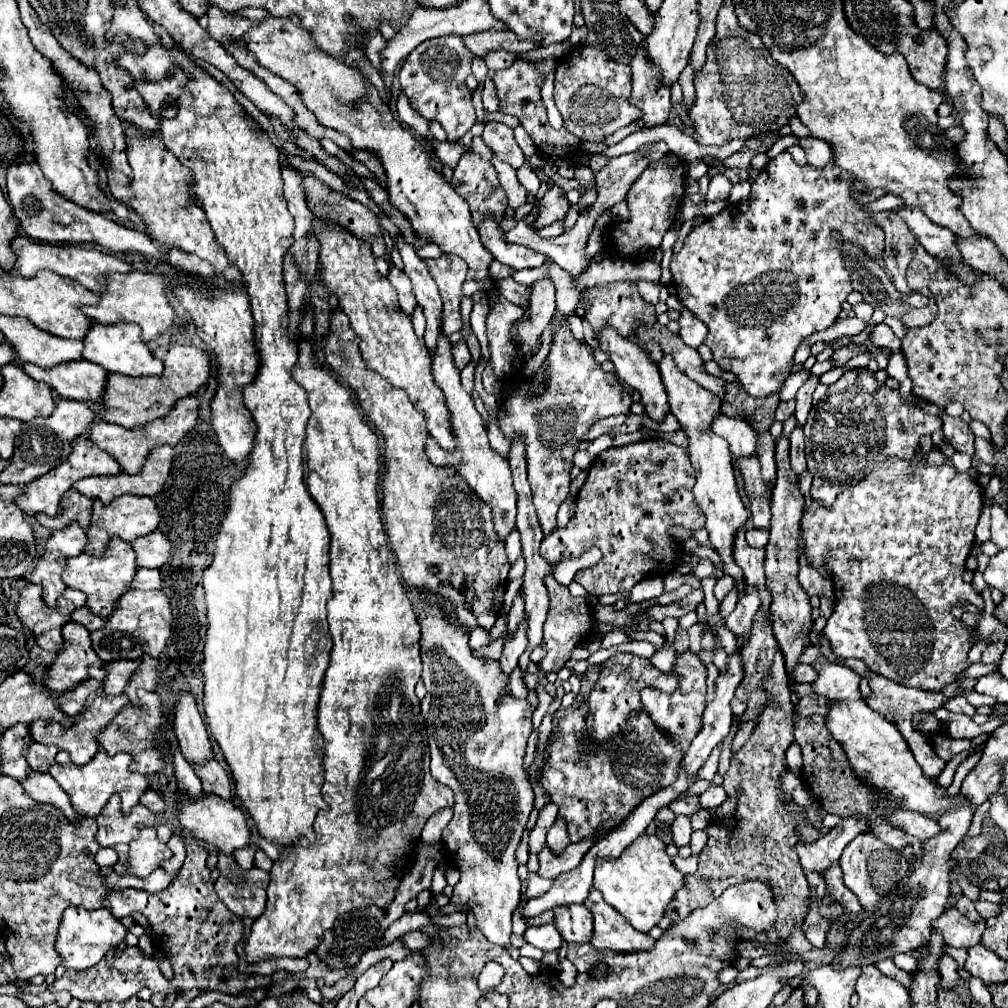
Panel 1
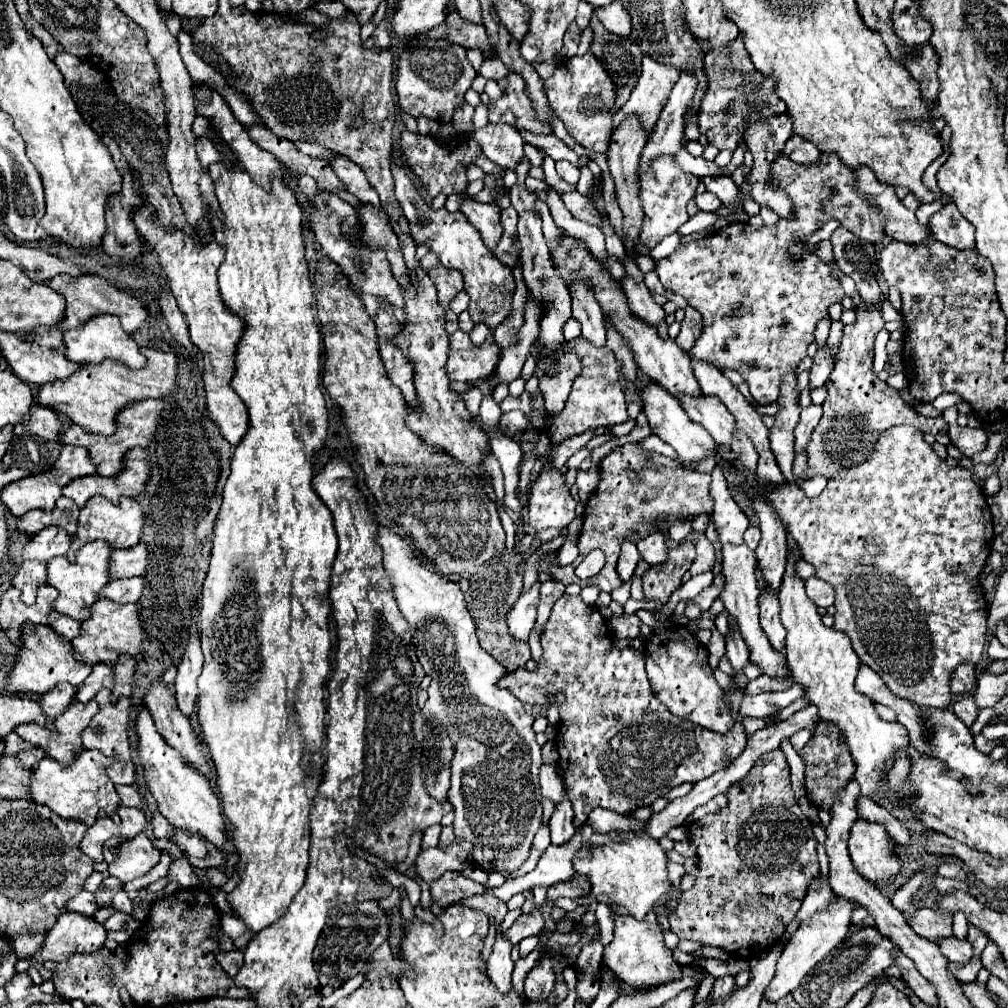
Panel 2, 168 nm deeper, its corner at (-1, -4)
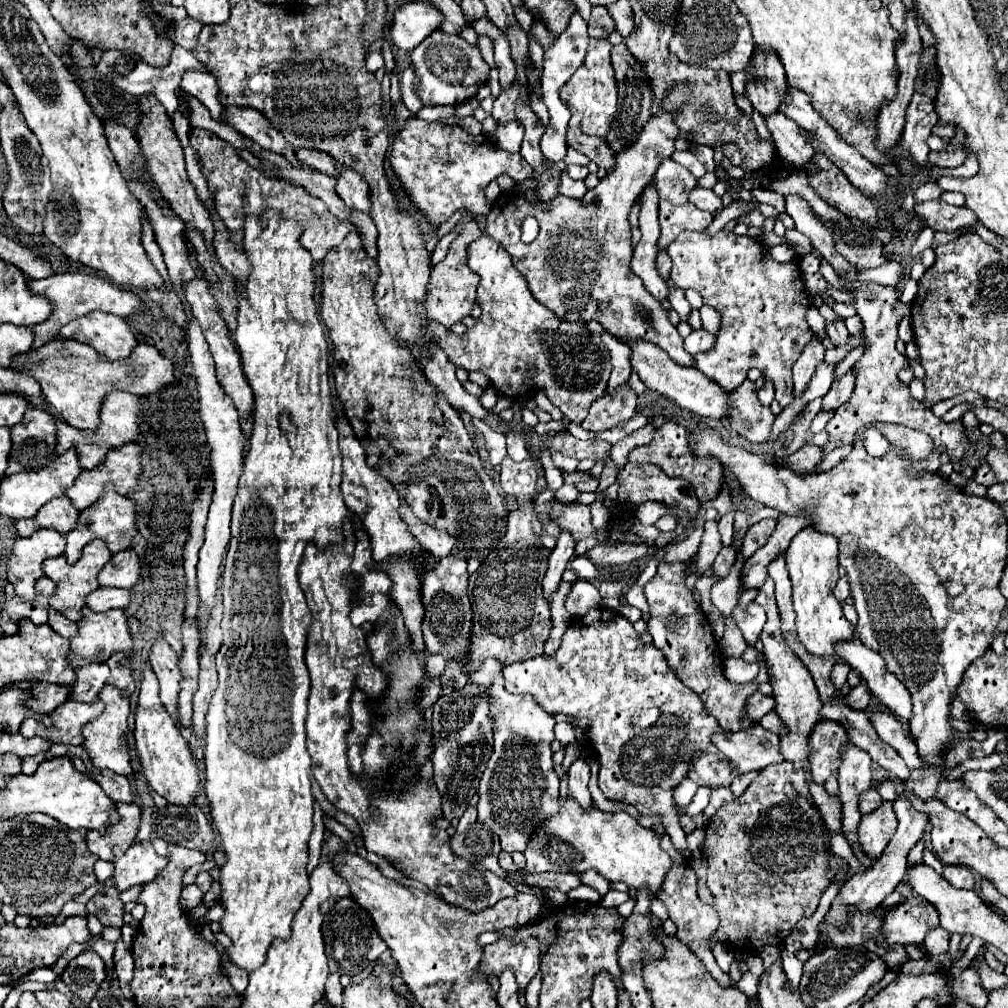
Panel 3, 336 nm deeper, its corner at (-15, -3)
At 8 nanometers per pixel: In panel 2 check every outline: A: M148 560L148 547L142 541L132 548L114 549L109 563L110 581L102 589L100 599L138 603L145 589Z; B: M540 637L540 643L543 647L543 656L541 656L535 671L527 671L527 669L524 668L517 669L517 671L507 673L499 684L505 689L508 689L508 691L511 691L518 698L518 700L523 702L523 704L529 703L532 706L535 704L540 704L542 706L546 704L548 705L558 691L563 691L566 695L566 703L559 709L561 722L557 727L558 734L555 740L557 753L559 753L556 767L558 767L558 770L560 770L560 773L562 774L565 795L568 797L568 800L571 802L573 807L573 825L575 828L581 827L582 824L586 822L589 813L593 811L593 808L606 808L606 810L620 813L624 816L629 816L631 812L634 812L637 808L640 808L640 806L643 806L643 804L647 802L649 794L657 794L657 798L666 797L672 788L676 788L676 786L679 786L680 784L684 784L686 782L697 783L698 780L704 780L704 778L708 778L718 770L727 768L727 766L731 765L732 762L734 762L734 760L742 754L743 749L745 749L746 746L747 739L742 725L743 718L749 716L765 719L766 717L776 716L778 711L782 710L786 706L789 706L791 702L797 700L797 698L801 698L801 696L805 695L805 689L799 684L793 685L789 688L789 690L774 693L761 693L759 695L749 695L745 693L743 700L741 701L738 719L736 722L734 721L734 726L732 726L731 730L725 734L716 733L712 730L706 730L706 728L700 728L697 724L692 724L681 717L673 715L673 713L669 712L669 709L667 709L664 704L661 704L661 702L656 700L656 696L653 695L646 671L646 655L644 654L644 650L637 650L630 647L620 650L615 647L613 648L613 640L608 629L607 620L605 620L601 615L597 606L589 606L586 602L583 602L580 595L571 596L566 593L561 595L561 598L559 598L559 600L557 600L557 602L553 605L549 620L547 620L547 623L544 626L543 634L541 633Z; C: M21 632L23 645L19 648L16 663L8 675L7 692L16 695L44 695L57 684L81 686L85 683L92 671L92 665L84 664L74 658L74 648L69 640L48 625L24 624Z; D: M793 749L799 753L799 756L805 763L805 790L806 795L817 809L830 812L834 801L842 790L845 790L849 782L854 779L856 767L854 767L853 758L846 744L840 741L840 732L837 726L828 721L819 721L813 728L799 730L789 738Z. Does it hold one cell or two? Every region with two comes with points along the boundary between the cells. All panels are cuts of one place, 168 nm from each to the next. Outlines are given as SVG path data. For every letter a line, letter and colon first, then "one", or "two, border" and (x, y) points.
A: two, border (143, 576), (126, 577), (110, 579)
B: one
C: one
D: two, border (817, 724), (809, 739), (799, 753)

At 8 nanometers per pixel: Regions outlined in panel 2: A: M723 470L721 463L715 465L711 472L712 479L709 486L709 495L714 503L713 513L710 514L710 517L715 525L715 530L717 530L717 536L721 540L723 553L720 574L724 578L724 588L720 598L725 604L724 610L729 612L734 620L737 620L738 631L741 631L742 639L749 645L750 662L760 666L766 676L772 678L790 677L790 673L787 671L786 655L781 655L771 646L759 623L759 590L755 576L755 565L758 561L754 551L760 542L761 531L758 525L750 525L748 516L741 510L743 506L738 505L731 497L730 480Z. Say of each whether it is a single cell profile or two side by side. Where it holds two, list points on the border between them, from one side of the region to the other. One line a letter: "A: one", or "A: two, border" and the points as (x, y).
A: two, border (749, 524), (744, 531), (743, 539), (753, 551)

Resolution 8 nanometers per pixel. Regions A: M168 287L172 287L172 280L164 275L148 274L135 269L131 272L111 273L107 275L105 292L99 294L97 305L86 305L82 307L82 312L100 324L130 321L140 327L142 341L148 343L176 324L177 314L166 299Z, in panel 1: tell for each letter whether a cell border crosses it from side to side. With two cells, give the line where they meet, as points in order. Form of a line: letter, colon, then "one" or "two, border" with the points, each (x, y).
A: one

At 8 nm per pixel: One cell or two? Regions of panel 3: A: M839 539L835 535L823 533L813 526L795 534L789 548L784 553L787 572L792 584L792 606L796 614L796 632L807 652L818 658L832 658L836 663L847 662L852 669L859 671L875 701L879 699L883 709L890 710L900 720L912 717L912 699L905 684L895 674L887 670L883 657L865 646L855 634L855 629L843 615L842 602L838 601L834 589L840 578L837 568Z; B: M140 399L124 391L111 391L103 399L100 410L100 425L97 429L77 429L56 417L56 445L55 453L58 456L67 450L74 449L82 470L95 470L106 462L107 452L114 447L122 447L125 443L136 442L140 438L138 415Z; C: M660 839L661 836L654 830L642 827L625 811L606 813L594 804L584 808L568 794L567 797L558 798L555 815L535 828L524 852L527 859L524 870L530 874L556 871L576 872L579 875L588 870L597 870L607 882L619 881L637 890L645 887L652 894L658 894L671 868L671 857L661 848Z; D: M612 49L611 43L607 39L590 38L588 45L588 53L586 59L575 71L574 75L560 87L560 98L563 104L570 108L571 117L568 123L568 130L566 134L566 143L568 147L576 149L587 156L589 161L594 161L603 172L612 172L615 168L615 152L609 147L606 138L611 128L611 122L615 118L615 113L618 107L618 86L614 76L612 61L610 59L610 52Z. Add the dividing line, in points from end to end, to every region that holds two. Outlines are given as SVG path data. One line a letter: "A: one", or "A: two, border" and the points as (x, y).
A: two, border (855, 636), (839, 641), (833, 647), (844, 661)
B: one
C: one
D: two, border (570, 108), (580, 114), (579, 128), (585, 134), (601, 136), (605, 139)

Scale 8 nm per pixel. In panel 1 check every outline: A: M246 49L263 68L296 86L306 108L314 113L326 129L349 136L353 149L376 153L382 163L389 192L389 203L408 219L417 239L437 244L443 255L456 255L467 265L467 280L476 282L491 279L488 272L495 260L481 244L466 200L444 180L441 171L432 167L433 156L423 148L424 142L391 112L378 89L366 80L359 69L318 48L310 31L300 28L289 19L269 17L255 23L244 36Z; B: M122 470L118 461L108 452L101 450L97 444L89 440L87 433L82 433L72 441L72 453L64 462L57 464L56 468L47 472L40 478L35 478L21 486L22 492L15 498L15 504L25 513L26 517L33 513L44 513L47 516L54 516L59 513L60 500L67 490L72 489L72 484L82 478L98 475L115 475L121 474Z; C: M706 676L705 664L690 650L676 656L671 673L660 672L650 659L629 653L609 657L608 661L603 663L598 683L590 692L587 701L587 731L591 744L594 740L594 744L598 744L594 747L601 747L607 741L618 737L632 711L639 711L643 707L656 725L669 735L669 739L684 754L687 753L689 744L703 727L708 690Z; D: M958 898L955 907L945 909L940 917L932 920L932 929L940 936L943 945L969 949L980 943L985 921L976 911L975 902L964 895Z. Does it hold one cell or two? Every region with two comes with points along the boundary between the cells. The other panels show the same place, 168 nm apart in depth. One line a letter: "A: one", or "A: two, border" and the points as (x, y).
A: one
B: one
C: two, border (671, 673), (678, 677), (675, 688), (664, 692), (648, 684), (639, 693), (643, 706)
D: two, border (954, 907), (971, 921), (982, 921)

